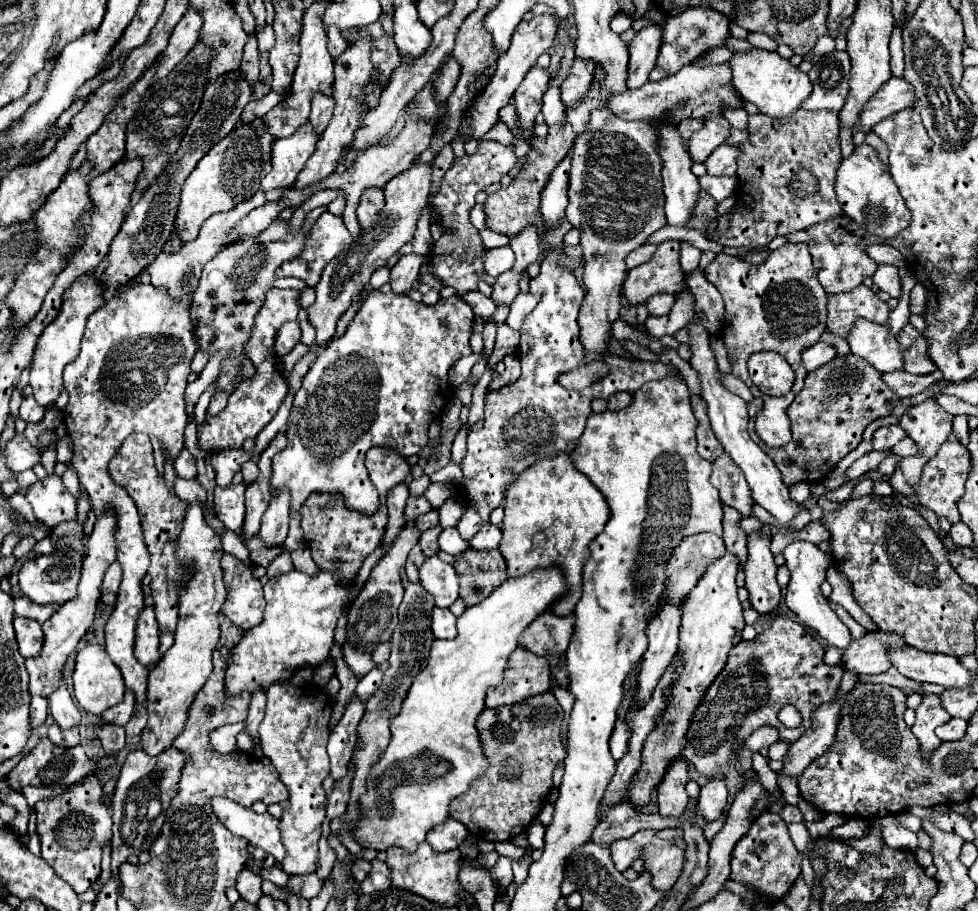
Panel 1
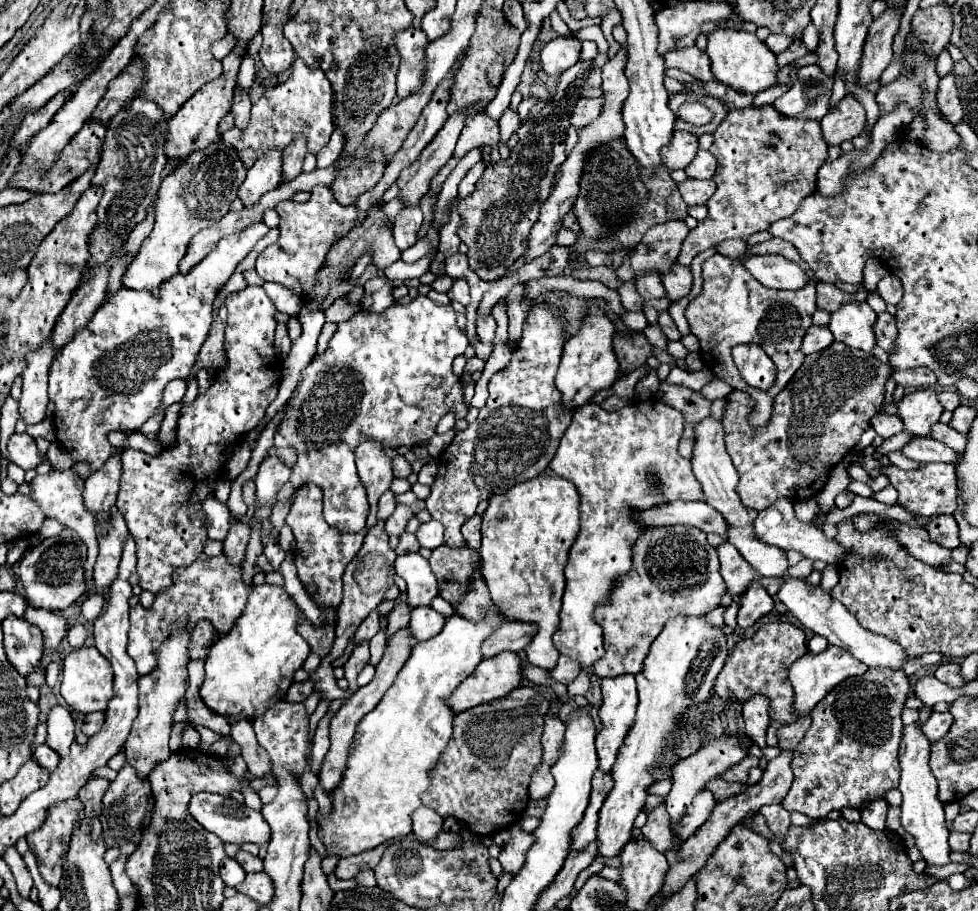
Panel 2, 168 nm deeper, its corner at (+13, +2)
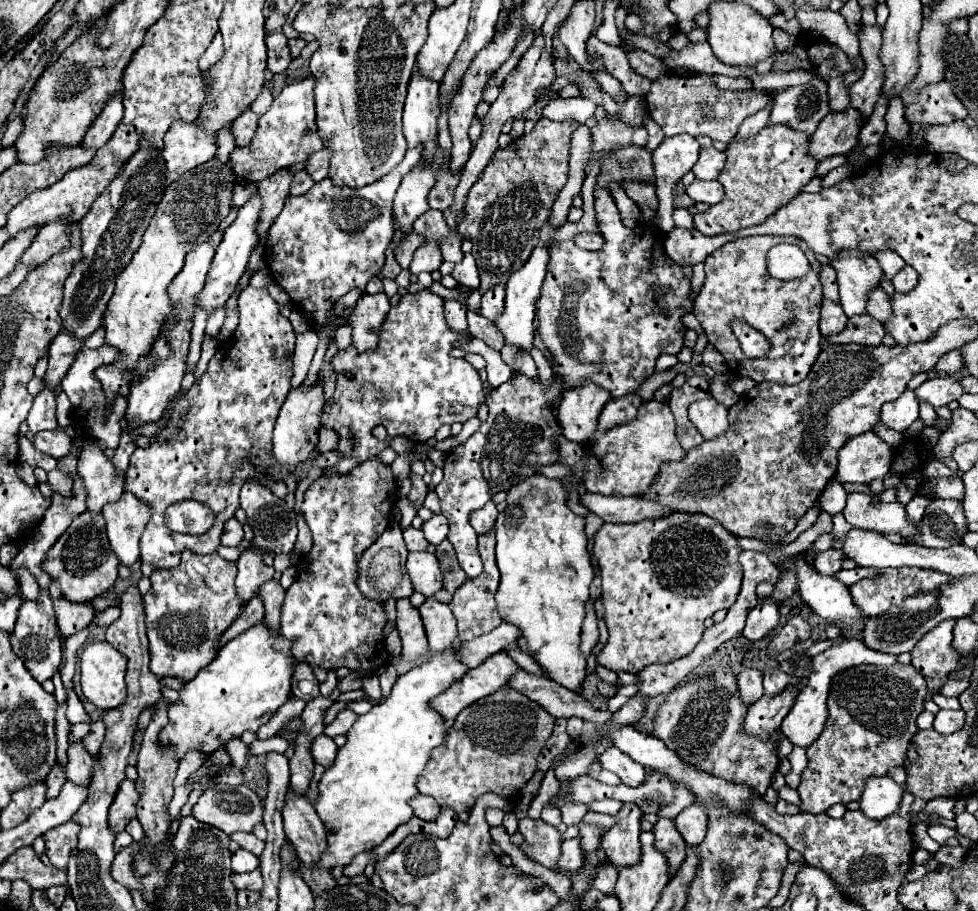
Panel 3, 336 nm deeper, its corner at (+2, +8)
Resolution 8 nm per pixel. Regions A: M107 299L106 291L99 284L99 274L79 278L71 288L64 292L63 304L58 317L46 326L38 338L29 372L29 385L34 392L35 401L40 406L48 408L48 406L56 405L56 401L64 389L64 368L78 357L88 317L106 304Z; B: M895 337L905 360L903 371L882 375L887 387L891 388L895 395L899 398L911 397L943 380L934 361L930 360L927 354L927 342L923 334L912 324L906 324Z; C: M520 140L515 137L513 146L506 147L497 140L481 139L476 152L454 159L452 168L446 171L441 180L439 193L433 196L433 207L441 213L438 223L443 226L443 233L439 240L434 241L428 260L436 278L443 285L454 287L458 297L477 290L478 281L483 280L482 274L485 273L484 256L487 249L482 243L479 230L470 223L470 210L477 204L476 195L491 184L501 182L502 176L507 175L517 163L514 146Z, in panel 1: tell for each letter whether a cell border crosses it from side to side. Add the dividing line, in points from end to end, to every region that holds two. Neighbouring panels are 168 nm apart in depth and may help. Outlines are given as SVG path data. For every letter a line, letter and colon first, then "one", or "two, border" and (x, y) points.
A: one
B: two, border (903, 371), (913, 374), (936, 372)
C: one

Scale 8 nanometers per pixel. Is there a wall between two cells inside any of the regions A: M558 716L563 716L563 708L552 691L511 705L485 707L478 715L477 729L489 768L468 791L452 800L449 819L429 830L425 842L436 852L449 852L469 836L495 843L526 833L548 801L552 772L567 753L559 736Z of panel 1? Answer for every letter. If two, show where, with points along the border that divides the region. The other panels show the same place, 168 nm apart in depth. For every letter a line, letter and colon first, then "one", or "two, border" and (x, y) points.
A: two, border (450, 817), (457, 819), (468, 830), (470, 835)

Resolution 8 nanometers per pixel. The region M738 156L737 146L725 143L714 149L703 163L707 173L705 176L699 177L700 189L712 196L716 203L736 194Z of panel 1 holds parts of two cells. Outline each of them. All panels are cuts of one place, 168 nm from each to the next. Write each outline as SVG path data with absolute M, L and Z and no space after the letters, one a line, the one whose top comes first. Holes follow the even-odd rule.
M725 143L714 149L703 164L710 176L736 177L738 156L739 151L737 146Z
M705 176L699 177L700 189L714 198L715 202L722 202L725 198L734 196L738 187L737 177Z

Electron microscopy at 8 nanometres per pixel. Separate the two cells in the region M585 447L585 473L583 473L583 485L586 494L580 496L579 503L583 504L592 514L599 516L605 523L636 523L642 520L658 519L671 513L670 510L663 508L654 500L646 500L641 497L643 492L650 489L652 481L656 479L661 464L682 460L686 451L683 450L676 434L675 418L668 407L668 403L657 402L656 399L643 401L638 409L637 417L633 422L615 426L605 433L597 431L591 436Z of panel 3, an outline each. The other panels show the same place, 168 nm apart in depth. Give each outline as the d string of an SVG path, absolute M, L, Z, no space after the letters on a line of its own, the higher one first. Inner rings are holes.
M656 399L643 401L633 422L615 426L605 433L595 431L584 447L583 485L586 490L605 496L643 494L650 489L661 464L682 460L686 455L678 441L675 418L668 403Z
M587 491L580 496L583 504L592 514L599 516L605 523L636 523L642 520L658 519L671 513L654 500L646 500L641 495L621 496L597 494Z

